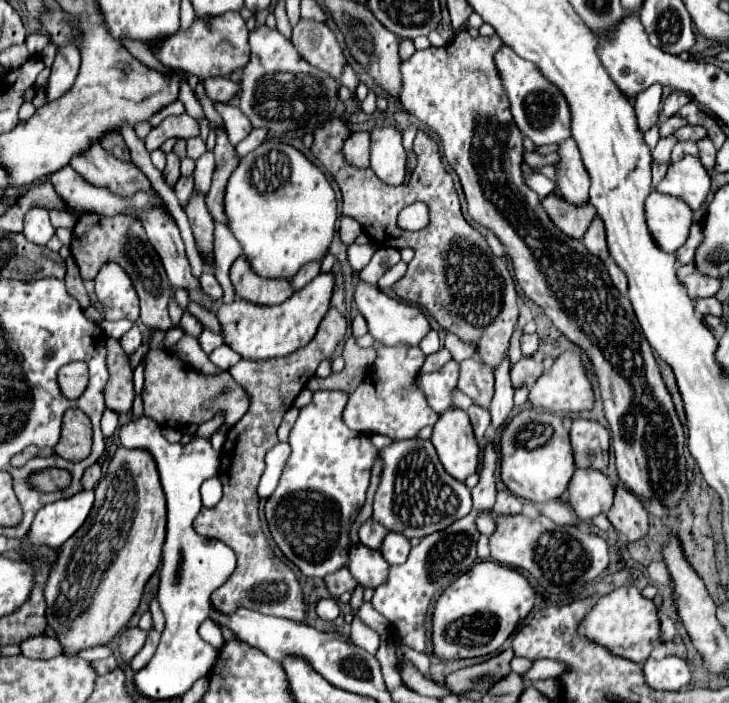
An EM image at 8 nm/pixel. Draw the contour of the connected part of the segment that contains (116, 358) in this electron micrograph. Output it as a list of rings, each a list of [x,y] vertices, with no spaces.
[[[107,340],[107,370],[109,380],[105,384],[105,406],[117,414],[129,412],[133,404],[133,382],[127,354],[123,352],[119,340]]]

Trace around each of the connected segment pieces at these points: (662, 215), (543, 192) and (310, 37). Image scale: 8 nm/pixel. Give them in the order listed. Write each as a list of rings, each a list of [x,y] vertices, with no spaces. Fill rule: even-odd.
[[[651,192],[645,200],[647,228],[663,252],[677,252],[689,236],[691,208],[681,198]]]
[[[543,174],[525,176],[525,182],[527,182],[527,186],[529,186],[531,190],[535,190],[535,192],[539,194],[539,198],[541,198],[541,200],[543,200],[547,194],[551,194],[551,192],[555,190],[555,184],[553,184],[547,176],[543,176]]]
[[[299,18],[299,22],[293,26],[291,40],[297,52],[309,64],[317,66],[323,72],[329,72],[333,78],[339,80],[345,66],[345,56],[329,26],[315,20]]]

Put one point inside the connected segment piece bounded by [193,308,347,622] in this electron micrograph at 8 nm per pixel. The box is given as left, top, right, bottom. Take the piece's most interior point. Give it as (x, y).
(262, 582)

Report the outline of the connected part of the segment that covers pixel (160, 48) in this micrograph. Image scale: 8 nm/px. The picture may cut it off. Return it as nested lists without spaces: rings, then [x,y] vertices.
[[[225,12],[223,16],[213,18],[209,26],[205,26],[205,22],[197,18],[189,30],[179,30],[167,40],[155,44],[151,50],[163,64],[173,66],[175,70],[181,68],[187,74],[195,74],[205,80],[211,76],[229,76],[249,62],[247,34],[249,30],[239,12]]]

